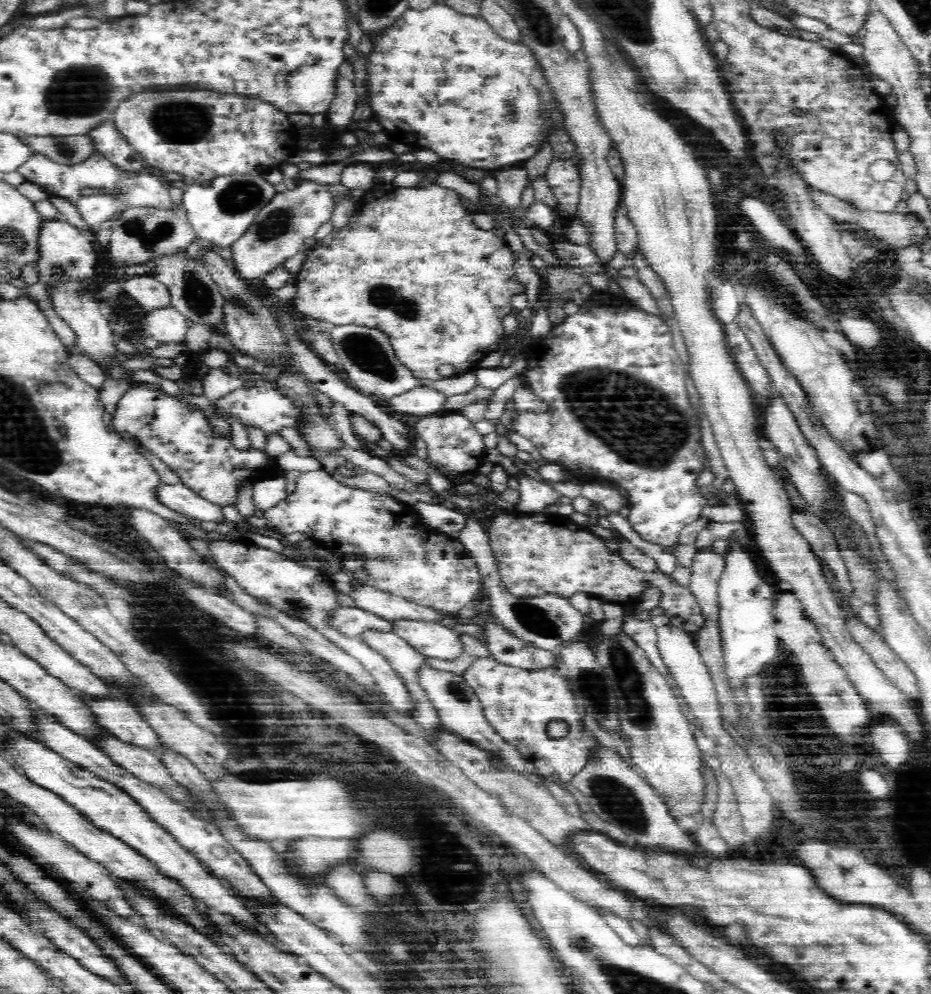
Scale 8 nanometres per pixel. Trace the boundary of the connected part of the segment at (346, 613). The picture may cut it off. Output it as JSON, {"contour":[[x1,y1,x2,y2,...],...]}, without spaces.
{"contour":[[336,606,326,616,327,624,348,639,358,638,367,627,388,631,391,622,370,610,354,606]]}

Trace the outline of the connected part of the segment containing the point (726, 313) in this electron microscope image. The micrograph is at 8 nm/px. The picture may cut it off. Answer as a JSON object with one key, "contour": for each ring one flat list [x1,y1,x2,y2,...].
{"contour":[[732,281,724,282,712,292,712,310,716,318,724,324,734,321,744,305,744,289]]}

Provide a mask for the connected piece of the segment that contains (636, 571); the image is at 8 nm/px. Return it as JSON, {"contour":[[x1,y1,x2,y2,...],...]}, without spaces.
{"contour":[[504,512,494,517,488,525,491,543,498,562,500,581,506,590,515,597,542,596,545,594,557,594,563,597,571,596,576,592,586,593,602,602,617,605,632,605,638,601,646,589,656,589,660,592,658,607,664,610,664,616,670,619,670,623,690,634,697,634,706,626,706,616,702,613,702,607,698,599,692,594,691,588,678,584,674,577,664,574,656,566,652,570,644,570,638,566,632,566,622,558,613,545,587,528,574,524,569,515,562,512,544,513,533,512]]}

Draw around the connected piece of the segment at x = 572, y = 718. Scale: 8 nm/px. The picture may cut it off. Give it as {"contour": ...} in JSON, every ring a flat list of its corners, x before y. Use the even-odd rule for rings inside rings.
{"contour":[[492,655,478,658,463,674,482,701,488,722,508,742,520,746,522,754,534,761,540,774,555,776,560,782,571,780,587,762,590,735,582,729,582,718,567,686,568,679,562,674,505,665],[551,722,566,724,566,734,550,736,547,730]]}

